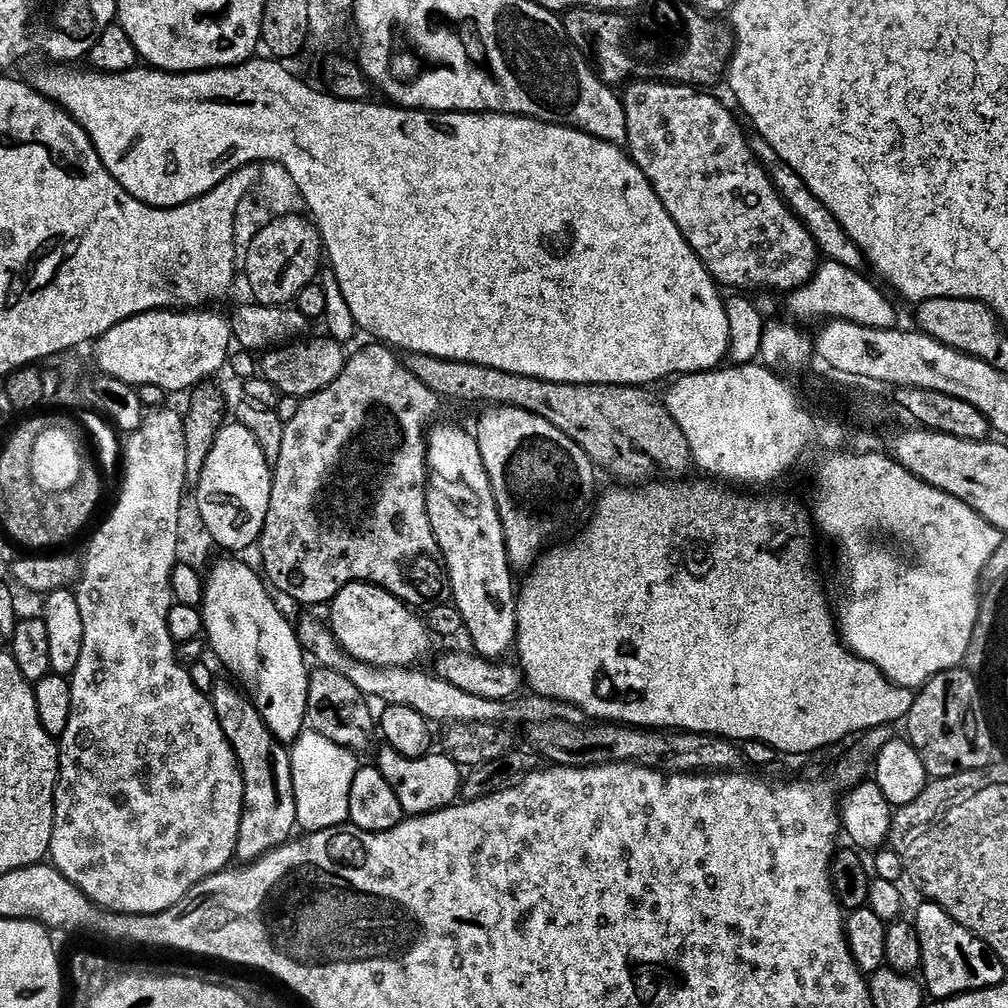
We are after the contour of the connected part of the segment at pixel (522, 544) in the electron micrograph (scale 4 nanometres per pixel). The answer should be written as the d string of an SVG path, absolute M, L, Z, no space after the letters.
M492 406L484 411L474 427L474 435L494 490L508 563L513 569L528 570L559 532L566 531L580 519L583 521L593 511L598 499L598 469L574 438L558 430L558 426L546 418L503 406Z

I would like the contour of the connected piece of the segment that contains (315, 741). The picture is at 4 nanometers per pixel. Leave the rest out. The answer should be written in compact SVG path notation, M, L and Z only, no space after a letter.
M305 728L291 745L297 825L307 833L323 832L349 821L349 792L354 774L360 767L359 757L351 749L338 746L325 735Z

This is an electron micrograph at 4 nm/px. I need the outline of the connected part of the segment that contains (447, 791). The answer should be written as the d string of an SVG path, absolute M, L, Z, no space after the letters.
M387 746L381 747L378 767L394 786L398 794L398 802L402 802L402 810L409 817L425 816L427 812L438 812L442 808L451 808L462 796L462 768L447 754L429 754L426 756L406 757L398 754L398 750Z

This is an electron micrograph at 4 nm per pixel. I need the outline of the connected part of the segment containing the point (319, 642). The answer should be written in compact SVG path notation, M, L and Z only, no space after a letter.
M308 616L301 624L298 624L298 635L301 646L305 653L321 668L338 670L358 690L363 696L371 698L373 701L384 700L385 705L398 704L400 706L410 706L424 715L425 720L435 722L435 720L448 720L457 724L469 724L470 722L486 722L495 724L497 722L508 722L504 720L526 720L528 724L539 723L541 718L548 718L553 715L553 701L547 698L531 698L532 700L520 700L515 702L505 702L502 700L487 700L466 690L459 689L450 682L446 682L442 677L433 674L431 671L419 672L421 669L416 666L399 668L398 666L374 666L354 658L350 653L344 651L344 647L336 640L331 627L314 617Z

